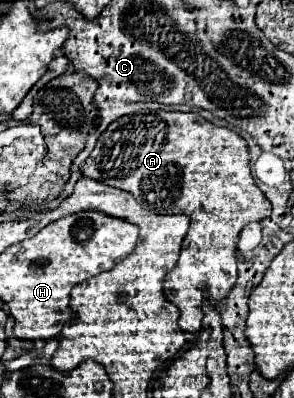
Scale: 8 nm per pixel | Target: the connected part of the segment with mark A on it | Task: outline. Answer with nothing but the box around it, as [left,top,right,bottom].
[81,110,271,332]

